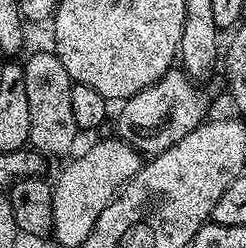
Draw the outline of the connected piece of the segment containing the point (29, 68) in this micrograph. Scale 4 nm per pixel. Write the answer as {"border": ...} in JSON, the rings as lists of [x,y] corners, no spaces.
{"border":[[[52,50],[35,52],[29,60],[24,60],[23,66],[27,81],[27,105],[31,109],[28,146],[45,157],[68,156],[74,150],[73,142],[79,138],[75,116],[71,114],[73,78],[67,73],[67,69],[63,69],[63,61],[59,61],[59,57]]]}

